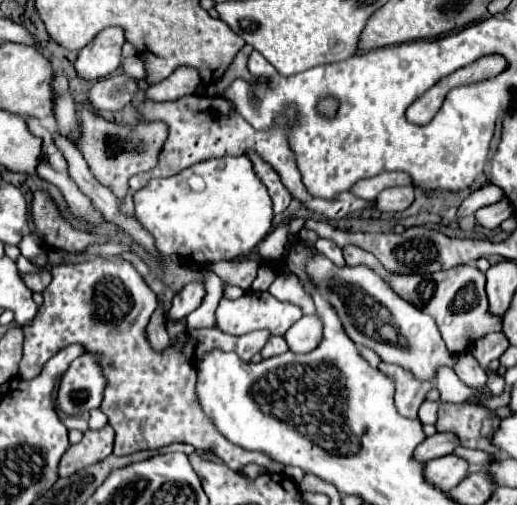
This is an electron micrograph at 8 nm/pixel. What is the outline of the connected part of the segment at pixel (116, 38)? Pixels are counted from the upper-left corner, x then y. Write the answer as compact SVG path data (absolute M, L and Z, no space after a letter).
M122 28L102 30L90 44L86 44L76 60L76 72L80 78L92 80L116 72L122 66Z

